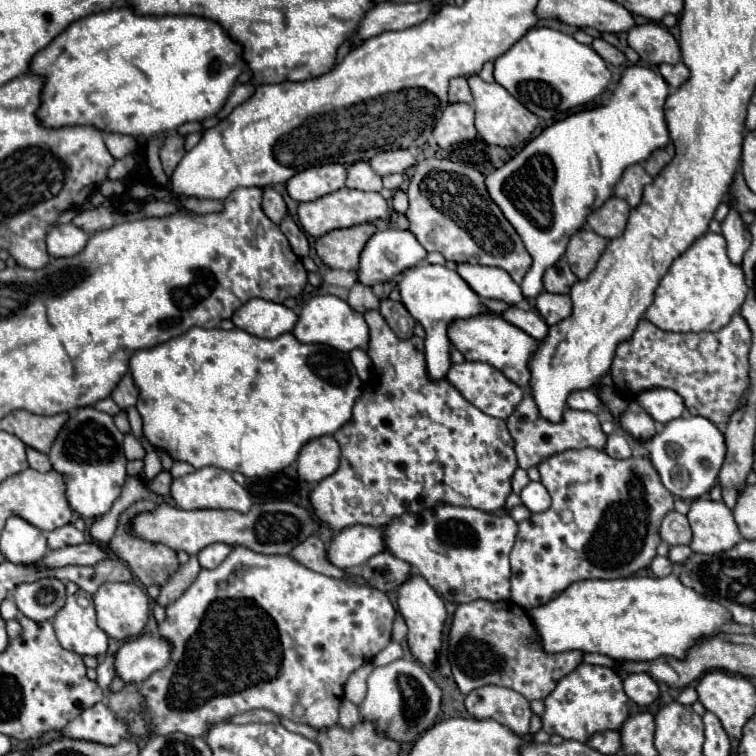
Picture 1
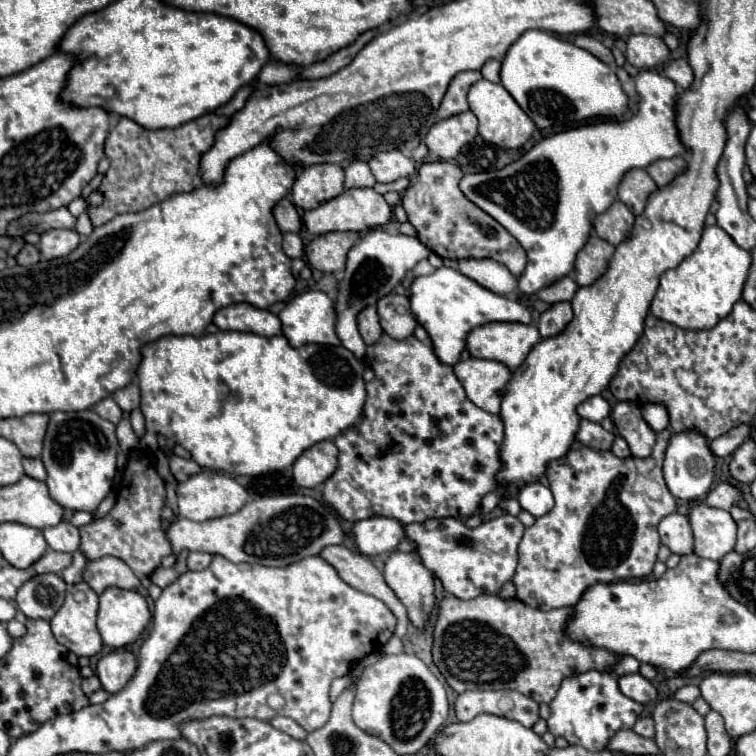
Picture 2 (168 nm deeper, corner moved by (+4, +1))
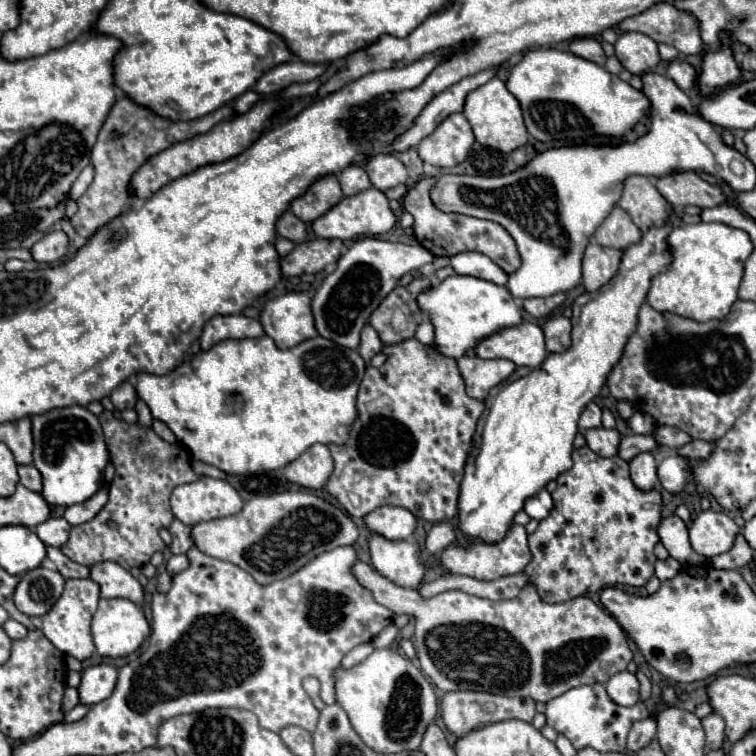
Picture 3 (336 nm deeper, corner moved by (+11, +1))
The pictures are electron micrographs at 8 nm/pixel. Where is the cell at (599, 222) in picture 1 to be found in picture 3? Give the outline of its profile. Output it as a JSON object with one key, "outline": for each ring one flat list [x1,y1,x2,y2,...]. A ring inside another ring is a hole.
{"outline":[[615,206,611,210,611,214,603,220,603,224,597,228,595,232,595,240,601,246,609,246,609,248,617,248,617,250,627,250,629,246,637,244,641,240,641,230,633,224,631,216]]}

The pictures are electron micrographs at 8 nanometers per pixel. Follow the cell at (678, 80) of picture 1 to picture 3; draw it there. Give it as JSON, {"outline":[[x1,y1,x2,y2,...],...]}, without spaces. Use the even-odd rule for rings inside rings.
{"outline":[[675,58,669,68,667,68,667,76,671,80,675,80,675,84,681,88,681,90,689,90,693,88,695,80,697,80,697,72,695,68,685,60,685,58]]}

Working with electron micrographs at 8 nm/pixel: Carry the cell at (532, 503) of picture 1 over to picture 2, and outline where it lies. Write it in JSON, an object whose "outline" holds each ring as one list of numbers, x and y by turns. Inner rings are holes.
{"outline":[[528,482,526,486,522,486,518,492,518,502,526,512,536,518,544,516,554,506,552,492,540,482]]}

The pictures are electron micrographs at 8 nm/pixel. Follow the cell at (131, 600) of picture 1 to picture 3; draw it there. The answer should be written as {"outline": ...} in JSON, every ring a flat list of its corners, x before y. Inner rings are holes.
{"outline":[[101,598,99,600,99,608,93,614,93,622,91,622,91,634,93,634,95,648,97,648,99,656,125,658,125,656,139,650,139,646,145,642,149,632,151,632,151,628,147,624,145,614,131,600,125,600,125,598,113,598,113,600]]}

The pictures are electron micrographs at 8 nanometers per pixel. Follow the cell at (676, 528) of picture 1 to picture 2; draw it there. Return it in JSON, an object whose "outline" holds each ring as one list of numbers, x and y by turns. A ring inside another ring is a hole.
{"outline":[[678,512,664,516,662,522,658,524,658,532,660,532,662,544,666,544,670,552,680,556,692,552,692,528,686,516]]}

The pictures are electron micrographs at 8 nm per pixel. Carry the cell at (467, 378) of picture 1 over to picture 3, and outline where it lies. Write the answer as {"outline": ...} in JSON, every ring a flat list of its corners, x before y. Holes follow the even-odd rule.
{"outline":[[461,356,457,364,465,378,469,396,477,400,485,400,489,390,507,380,517,368,511,360,481,360,477,356]]}

